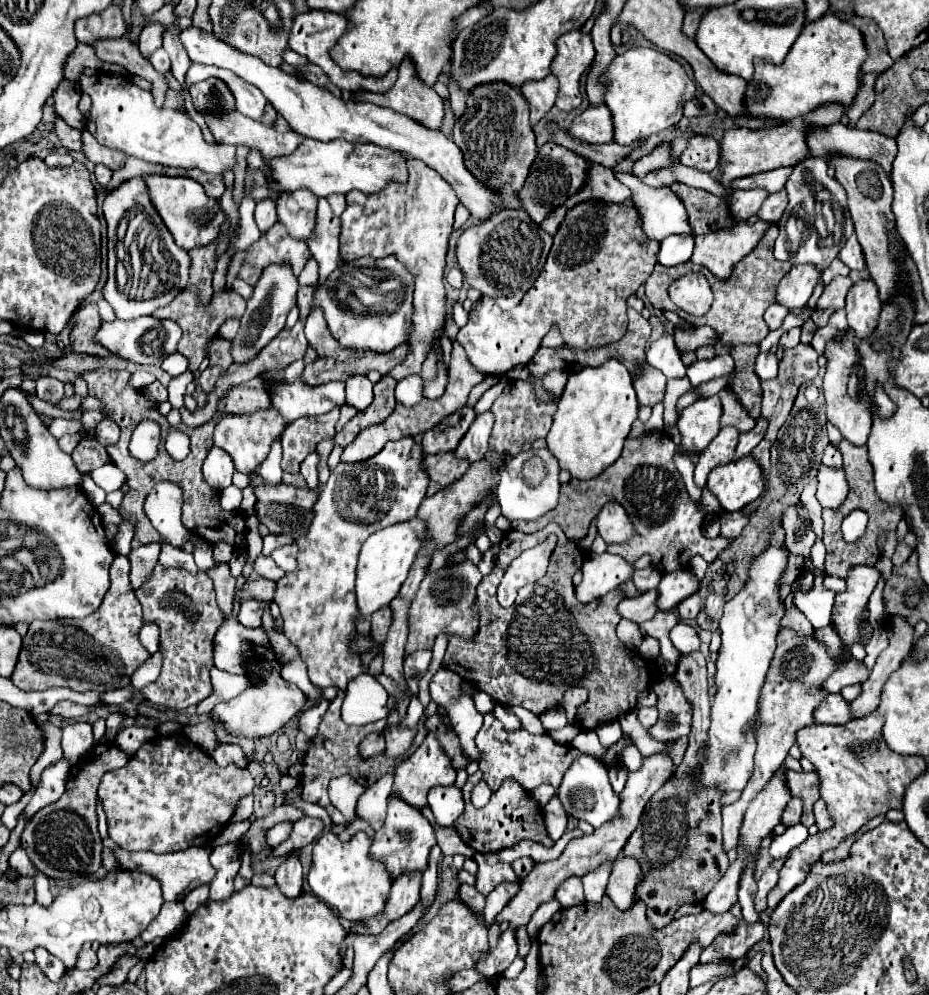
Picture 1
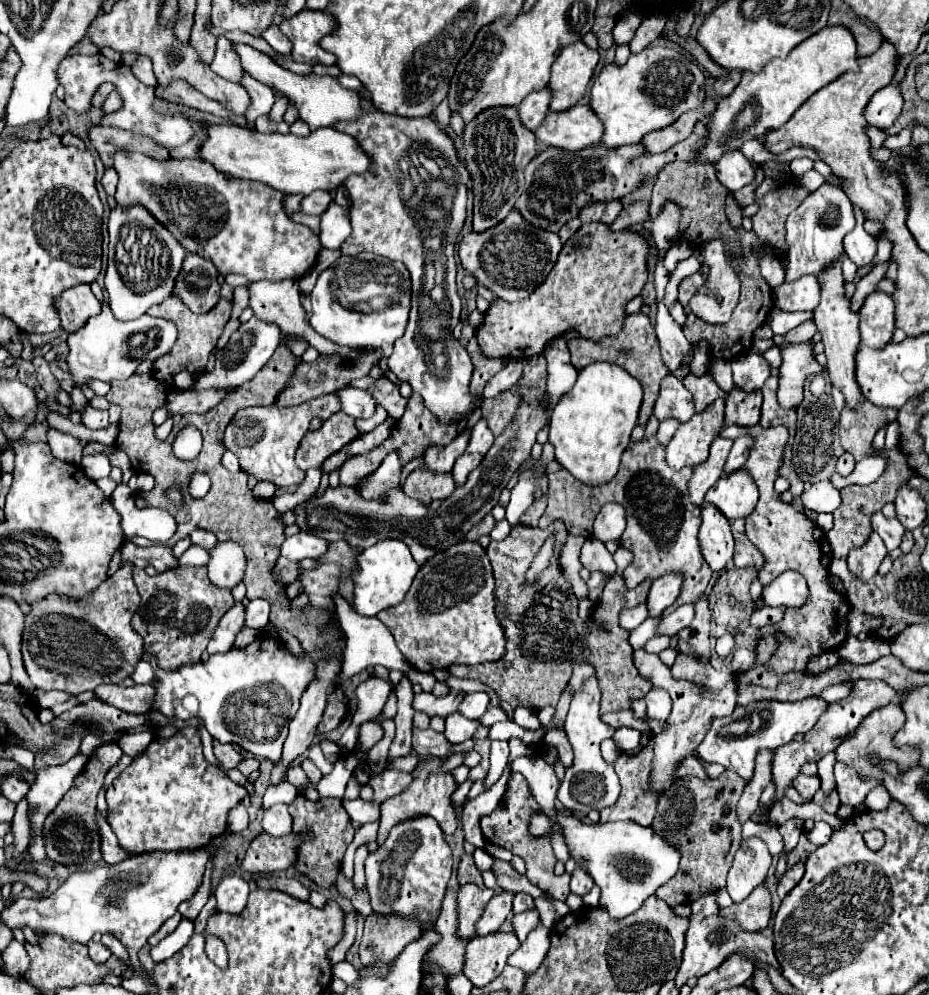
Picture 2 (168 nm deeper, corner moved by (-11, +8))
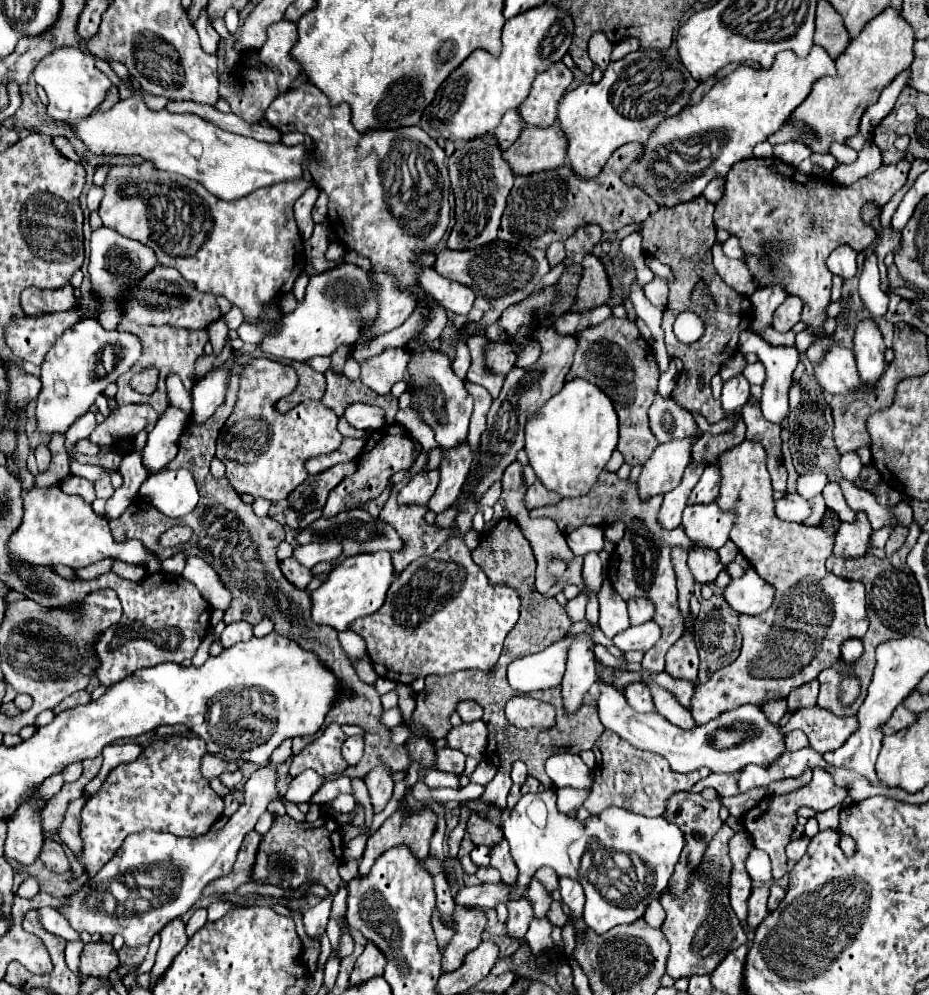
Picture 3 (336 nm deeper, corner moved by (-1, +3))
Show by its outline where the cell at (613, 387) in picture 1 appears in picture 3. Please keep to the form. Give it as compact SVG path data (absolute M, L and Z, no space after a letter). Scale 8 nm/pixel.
M574 379L564 383L558 395L552 395L552 399L548 399L544 407L540 407L538 415L526 423L524 451L536 477L548 491L556 491L562 497L580 497L586 495L590 487L596 483L596 477L606 467L612 451L616 449L616 443L618 443L618 417L612 401L596 385L590 385L584 379Z

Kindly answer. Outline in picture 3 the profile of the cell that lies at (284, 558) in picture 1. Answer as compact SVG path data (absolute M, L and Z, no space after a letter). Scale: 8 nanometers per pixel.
M308 543L308 545L300 545L294 551L294 557L306 565L306 567L314 567L320 561L334 561L340 557L340 543Z

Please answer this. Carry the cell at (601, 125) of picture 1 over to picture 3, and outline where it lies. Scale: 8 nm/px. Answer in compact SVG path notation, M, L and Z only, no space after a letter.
M524 127L516 143L504 151L514 175L550 171L566 163L566 141L556 127Z

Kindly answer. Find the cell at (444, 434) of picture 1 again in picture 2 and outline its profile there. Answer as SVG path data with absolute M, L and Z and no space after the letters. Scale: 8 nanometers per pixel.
M470 428L462 430L450 444L446 446L430 446L424 454L424 466L434 472L450 472L456 458L466 450L470 440Z

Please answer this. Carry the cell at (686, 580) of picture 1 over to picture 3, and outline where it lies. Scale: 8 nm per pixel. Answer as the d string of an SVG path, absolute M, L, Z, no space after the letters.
M646 597L630 599L628 601L628 615L630 615L630 625L642 625L654 617L654 605Z

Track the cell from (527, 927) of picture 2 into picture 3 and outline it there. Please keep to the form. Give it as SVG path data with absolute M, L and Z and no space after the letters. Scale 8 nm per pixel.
M522 897L518 901L510 901L506 907L508 907L508 921L506 921L508 935L514 939L522 939L532 921L532 903L526 897Z

